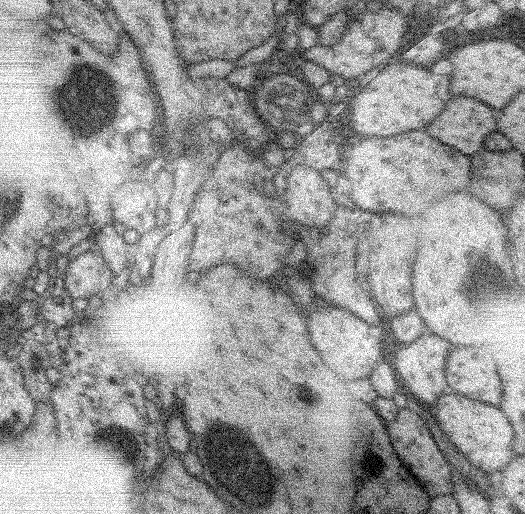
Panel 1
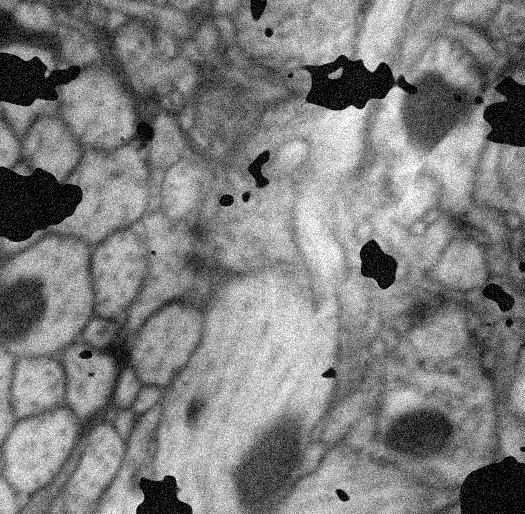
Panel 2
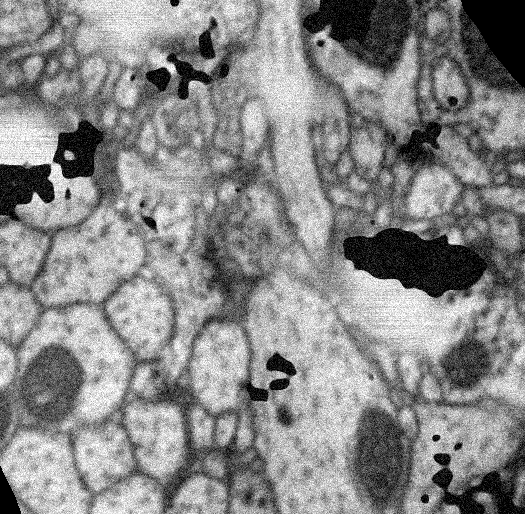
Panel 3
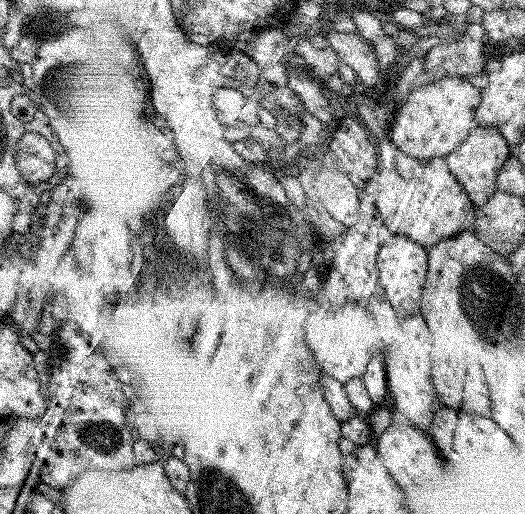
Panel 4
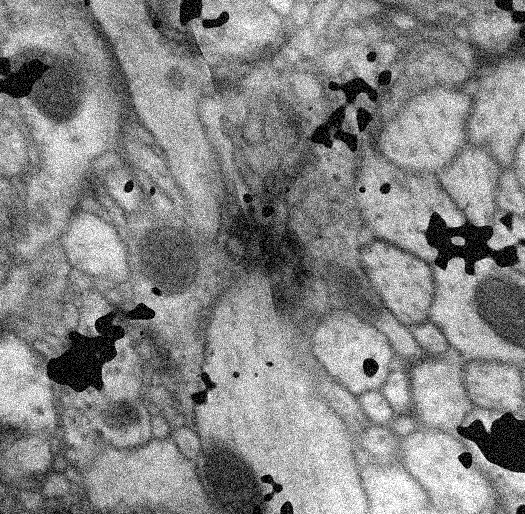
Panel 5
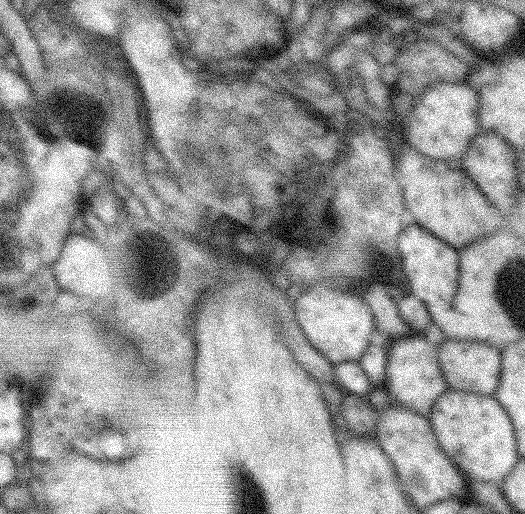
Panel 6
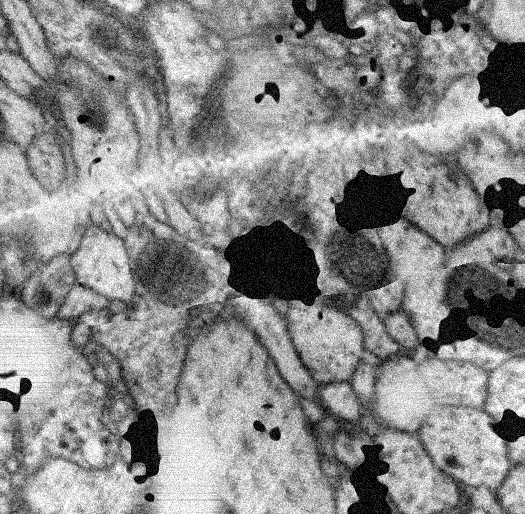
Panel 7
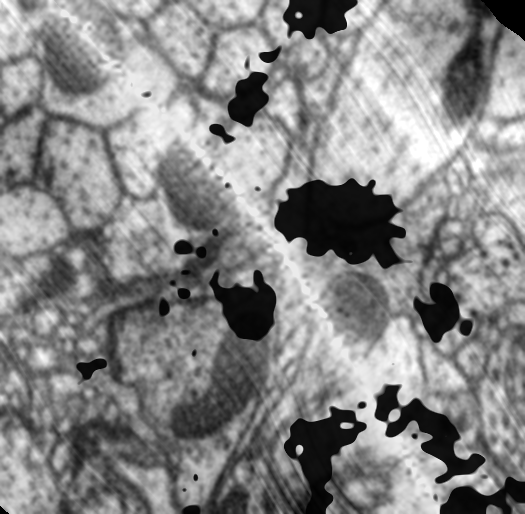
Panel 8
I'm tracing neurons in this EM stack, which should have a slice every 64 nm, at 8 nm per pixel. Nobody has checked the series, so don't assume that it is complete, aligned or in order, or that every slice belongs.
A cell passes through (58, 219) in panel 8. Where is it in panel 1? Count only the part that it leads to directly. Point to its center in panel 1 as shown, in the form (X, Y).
(398, 101)

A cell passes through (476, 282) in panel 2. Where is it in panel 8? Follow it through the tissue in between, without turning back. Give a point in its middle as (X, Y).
(391, 375)

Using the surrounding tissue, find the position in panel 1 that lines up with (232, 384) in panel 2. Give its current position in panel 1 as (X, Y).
(265, 379)

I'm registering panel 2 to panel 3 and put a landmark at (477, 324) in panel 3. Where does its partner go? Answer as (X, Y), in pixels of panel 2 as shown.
(450, 402)

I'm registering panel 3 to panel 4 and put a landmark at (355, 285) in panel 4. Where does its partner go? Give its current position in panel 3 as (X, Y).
(203, 306)

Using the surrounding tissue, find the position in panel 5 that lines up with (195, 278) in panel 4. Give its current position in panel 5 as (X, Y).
(202, 259)

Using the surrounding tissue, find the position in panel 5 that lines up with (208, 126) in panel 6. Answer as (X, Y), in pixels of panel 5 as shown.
(190, 101)

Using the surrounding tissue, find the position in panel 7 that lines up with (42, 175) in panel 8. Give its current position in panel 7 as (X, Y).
(455, 171)

